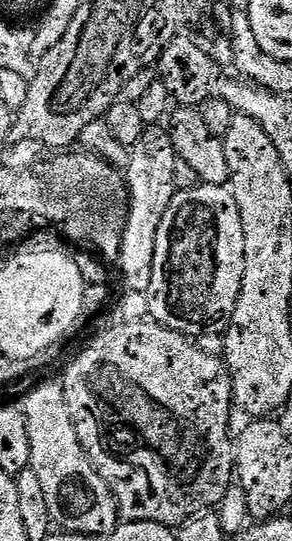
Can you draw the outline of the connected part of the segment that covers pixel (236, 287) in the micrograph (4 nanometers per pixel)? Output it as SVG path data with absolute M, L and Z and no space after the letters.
M195 183L195 188L175 191L168 210L160 218L160 230L156 230L156 250L152 258L152 282L150 283L149 319L163 324L173 332L181 332L187 338L198 335L213 320L229 317L240 296L244 278L244 226L240 222L240 210L229 187L220 184Z

